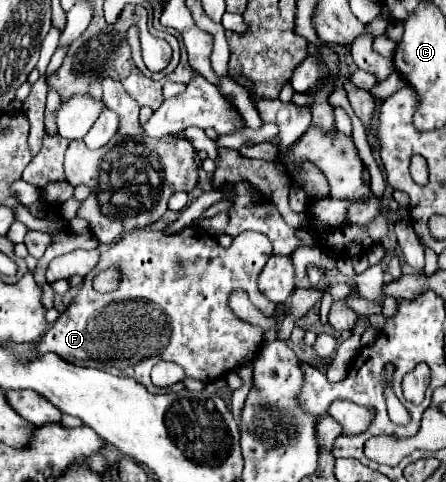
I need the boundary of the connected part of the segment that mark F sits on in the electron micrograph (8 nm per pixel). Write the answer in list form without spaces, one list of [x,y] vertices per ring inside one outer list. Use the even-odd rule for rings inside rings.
[[[190,226],[170,236],[164,236],[162,232],[142,230],[124,234],[118,242],[110,244],[102,252],[98,266],[84,278],[82,288],[78,288],[78,294],[68,304],[66,312],[36,344],[36,356],[54,352],[70,364],[100,368],[114,376],[130,376],[144,384],[150,392],[180,392],[184,388],[184,382],[178,382],[170,388],[156,388],[150,382],[150,370],[160,360],[176,362],[184,368],[186,378],[196,378],[208,384],[232,372],[240,364],[240,360],[254,358],[264,344],[264,332],[260,332],[258,326],[246,324],[244,320],[236,318],[236,314],[228,308],[228,296],[234,288],[242,288],[266,316],[274,312],[276,304],[270,302],[266,296],[260,296],[260,290],[256,288],[256,280],[264,264],[272,256],[272,244],[260,232],[242,232],[232,240],[230,248],[222,248],[214,236],[198,230],[204,228]],[[110,266],[120,266],[124,272],[120,288],[110,294],[98,294],[92,288],[92,280],[98,272]]]

